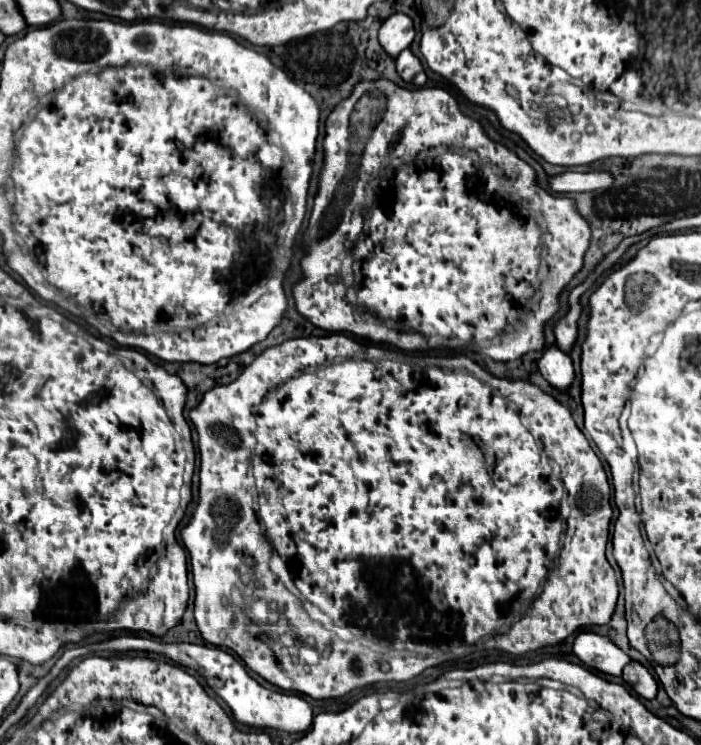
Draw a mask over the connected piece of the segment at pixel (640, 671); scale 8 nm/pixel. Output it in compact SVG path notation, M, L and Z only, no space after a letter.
M629 662L623 668L623 680L645 700L653 700L657 694L657 682L639 662Z

